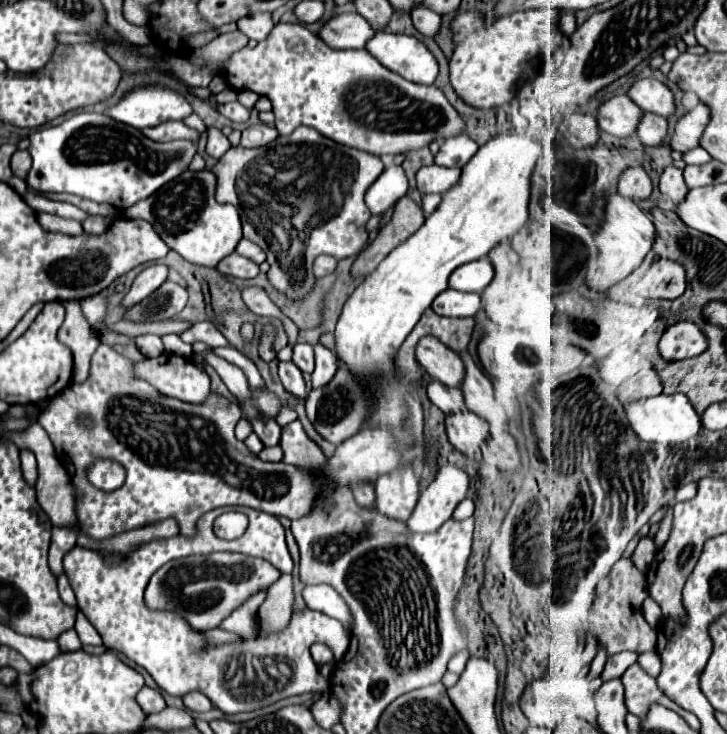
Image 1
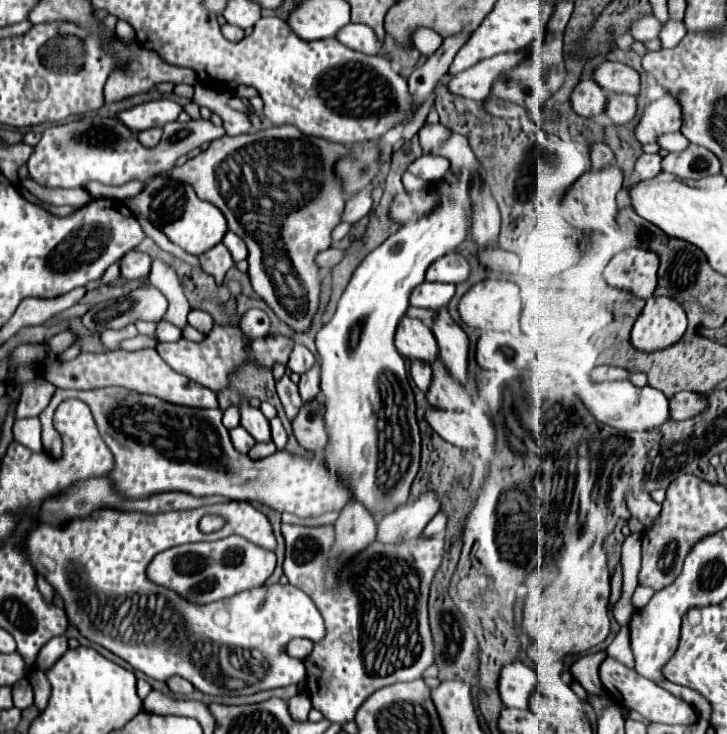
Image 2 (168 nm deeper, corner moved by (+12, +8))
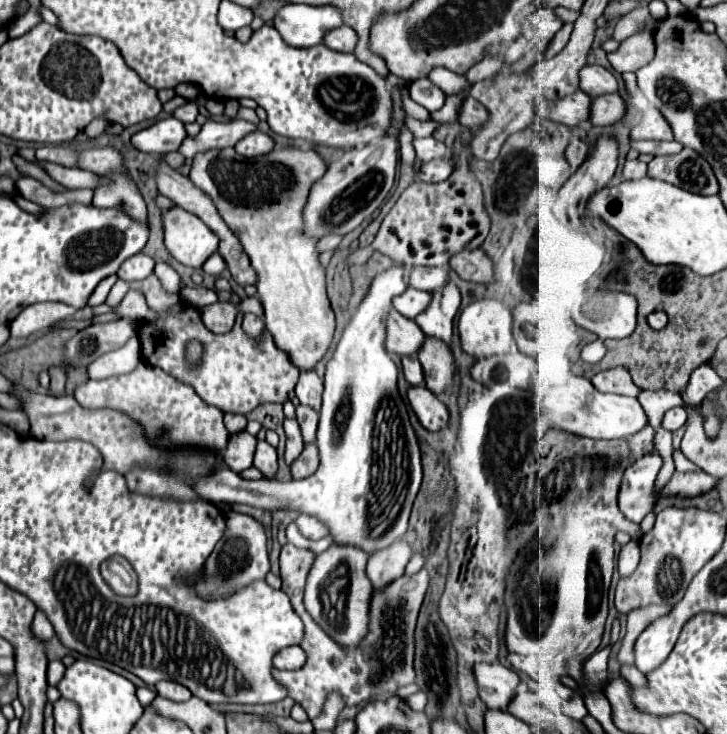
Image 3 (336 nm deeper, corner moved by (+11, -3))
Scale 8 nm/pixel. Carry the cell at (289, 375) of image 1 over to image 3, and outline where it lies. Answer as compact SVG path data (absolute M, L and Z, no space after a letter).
M285 419L285 433L287 433L287 445L285 445L285 463L291 467L291 463L301 455L303 451L303 439L301 431L295 419Z

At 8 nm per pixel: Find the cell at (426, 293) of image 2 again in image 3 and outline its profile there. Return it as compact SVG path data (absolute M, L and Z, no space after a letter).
M405 289L401 295L397 295L393 299L393 307L409 317L409 319L415 319L421 311L425 311L425 307L429 305L429 299L431 295L427 291L417 291L417 289Z

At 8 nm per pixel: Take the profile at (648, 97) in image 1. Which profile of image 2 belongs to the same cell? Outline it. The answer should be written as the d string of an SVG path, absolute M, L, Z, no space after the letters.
M604 62L594 70L594 80L606 94L640 94L640 74L620 62Z

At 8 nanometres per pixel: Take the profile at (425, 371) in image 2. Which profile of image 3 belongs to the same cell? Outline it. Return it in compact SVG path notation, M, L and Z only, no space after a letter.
M403 357L401 365L403 365L403 375L405 375L409 385L423 385L423 381L425 381L423 367L421 367L417 357Z

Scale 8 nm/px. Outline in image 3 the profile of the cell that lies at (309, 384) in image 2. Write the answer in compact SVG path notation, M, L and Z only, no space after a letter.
M297 407L297 423L301 427L301 435L303 435L303 441L305 445L307 443L313 443L315 441L315 433L317 433L317 411L313 411L311 407Z

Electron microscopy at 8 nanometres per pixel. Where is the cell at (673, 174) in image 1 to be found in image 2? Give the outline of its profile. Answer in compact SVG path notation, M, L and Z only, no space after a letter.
M642 154L636 162L636 174L640 180L650 180L662 172L662 156L660 154Z

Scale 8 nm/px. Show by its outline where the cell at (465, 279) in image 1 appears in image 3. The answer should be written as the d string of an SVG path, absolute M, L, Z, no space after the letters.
M411 267L407 271L407 285L421 291L435 291L445 285L447 279L449 273L443 267Z

